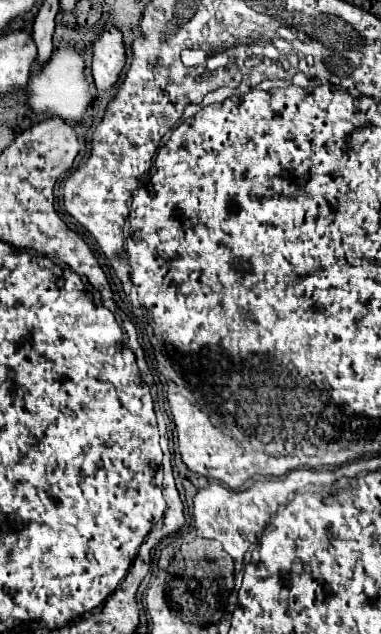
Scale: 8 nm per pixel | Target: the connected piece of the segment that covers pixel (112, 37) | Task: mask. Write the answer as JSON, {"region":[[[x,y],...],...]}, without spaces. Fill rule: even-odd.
{"region":[[[107,26],[93,44],[93,78],[99,94],[111,90],[125,66],[123,36],[115,26]]]}

